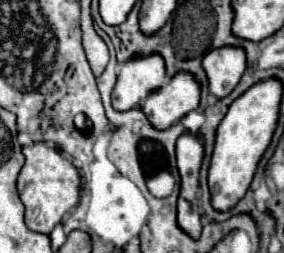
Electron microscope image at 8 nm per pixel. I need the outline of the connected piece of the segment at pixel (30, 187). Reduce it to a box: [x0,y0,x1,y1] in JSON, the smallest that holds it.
[17,143,81,233]

